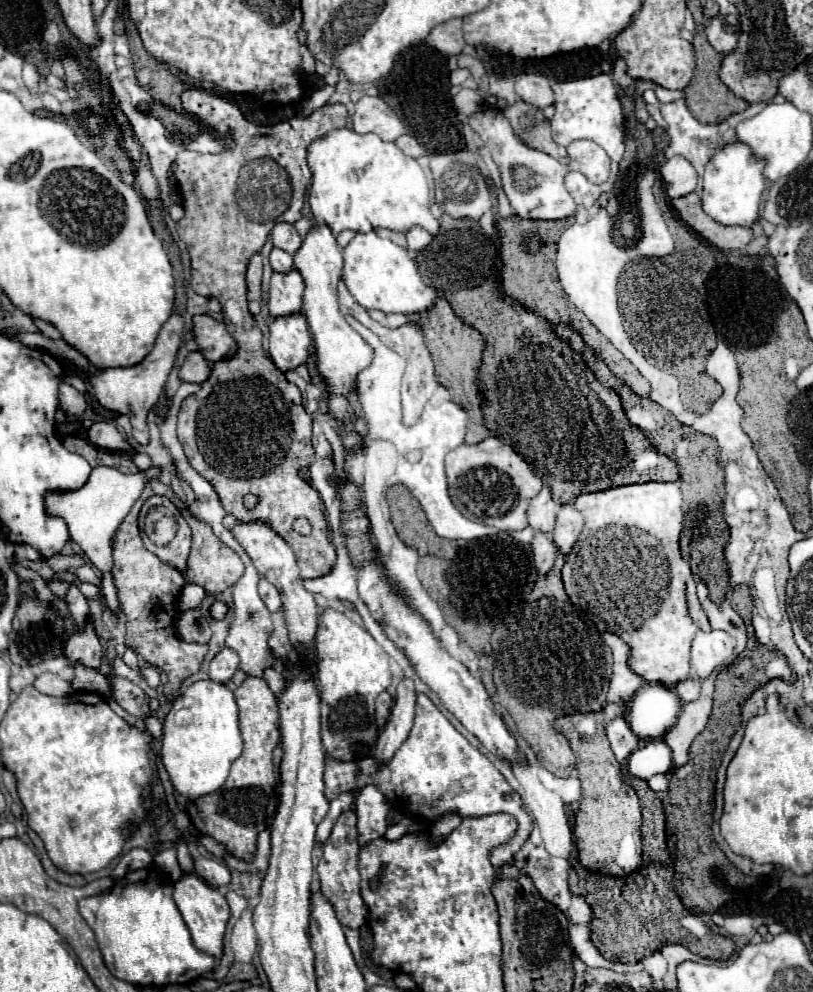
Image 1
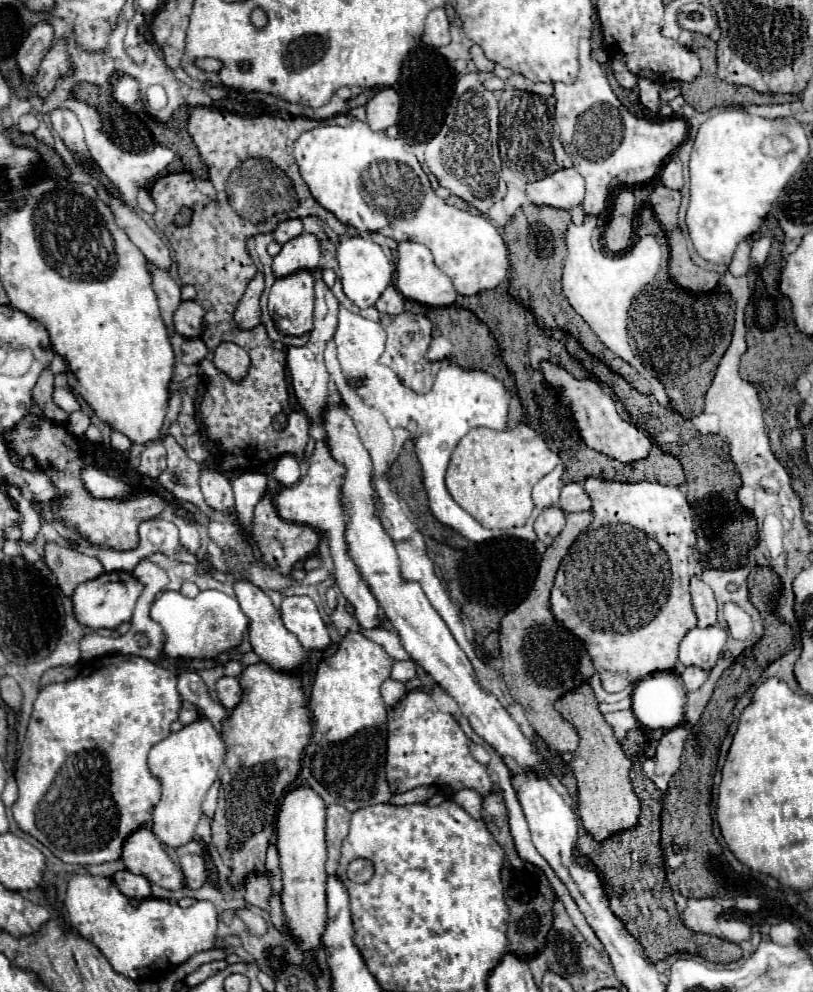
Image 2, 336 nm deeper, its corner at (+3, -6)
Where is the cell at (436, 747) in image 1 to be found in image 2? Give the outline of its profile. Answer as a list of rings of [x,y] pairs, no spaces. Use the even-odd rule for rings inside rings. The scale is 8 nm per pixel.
[[[411,690],[399,704],[387,712],[387,780],[391,792],[407,792],[417,786],[445,786],[451,792],[463,788],[475,788],[481,796],[487,796],[495,788],[487,774],[487,768],[479,764],[467,746],[467,736],[451,714],[437,708],[431,694],[425,690]]]

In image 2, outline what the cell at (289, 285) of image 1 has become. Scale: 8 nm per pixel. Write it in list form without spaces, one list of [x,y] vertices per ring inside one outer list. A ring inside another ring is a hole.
[[[299,234],[291,242],[285,242],[281,252],[273,258],[275,276],[287,276],[295,268],[315,268],[321,260],[321,246],[315,234]]]

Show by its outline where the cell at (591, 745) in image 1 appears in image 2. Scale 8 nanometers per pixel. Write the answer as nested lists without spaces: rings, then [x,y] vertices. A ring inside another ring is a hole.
[[[583,682],[579,688],[569,690],[555,702],[555,708],[561,712],[563,718],[571,720],[581,738],[569,764],[579,784],[579,816],[585,830],[591,832],[595,840],[605,840],[619,830],[633,828],[639,818],[639,798],[633,792],[629,780],[633,758],[623,752],[611,724],[607,724],[607,720],[599,712],[591,686]]]

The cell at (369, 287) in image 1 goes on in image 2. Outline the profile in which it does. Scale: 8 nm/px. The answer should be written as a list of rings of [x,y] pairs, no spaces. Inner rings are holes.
[[[361,236],[343,238],[337,246],[335,258],[339,262],[339,278],[343,284],[343,292],[359,308],[373,306],[377,302],[377,298],[381,296],[381,292],[393,280],[393,260],[387,256],[387,252],[379,244],[375,244],[369,238],[361,238]]]

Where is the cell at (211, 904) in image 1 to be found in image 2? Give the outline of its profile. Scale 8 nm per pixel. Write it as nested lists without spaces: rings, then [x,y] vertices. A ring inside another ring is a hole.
[[[145,824],[127,836],[123,842],[121,860],[129,872],[145,876],[151,884],[167,890],[179,890],[185,886],[181,868],[167,856],[163,844]]]

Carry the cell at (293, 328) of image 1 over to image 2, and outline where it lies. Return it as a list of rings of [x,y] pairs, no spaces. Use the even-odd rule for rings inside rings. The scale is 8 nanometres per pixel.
[[[297,270],[275,280],[269,294],[269,312],[283,334],[299,336],[313,328],[315,270]]]

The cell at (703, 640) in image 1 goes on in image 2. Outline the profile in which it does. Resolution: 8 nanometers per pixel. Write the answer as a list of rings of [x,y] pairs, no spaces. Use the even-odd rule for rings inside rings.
[[[721,626],[691,628],[679,646],[679,662],[683,666],[697,666],[711,670],[727,642],[727,632]]]

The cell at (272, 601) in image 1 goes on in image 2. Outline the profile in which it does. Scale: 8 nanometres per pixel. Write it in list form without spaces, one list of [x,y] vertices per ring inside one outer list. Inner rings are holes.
[[[287,596],[281,604],[281,618],[285,628],[297,636],[307,652],[327,650],[331,646],[327,626],[309,596]]]

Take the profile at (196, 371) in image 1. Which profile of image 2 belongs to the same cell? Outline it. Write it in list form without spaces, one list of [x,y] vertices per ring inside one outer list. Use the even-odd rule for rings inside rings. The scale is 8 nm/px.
[[[191,338],[191,340],[185,340],[183,342],[183,362],[185,364],[197,364],[205,358],[207,354],[207,346],[201,338]]]

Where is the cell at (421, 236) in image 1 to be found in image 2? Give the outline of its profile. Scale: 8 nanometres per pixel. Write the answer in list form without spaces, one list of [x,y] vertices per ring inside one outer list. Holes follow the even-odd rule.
[[[399,242],[397,246],[397,280],[395,286],[397,290],[411,300],[417,300],[421,304],[429,304],[429,306],[451,306],[457,298],[457,292],[451,284],[451,280],[447,280],[447,276],[443,276],[443,272],[439,272],[439,268],[435,268],[433,260],[431,260],[431,252],[417,242]]]

